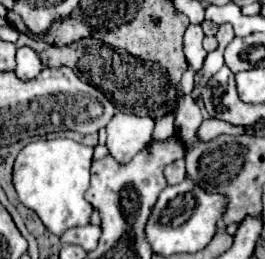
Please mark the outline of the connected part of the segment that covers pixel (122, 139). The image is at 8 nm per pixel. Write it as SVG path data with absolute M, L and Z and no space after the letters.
M116 113L106 125L106 147L118 163L128 163L152 141L154 119L136 117L128 113Z

